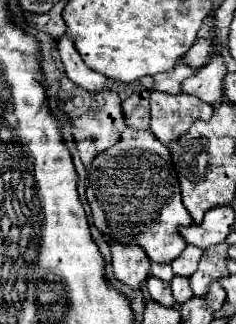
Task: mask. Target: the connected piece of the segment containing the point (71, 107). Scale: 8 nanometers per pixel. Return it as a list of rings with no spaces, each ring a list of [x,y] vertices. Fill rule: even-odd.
[[[62,77],[60,85],[62,85],[62,91],[58,95],[60,97],[60,105],[74,121],[72,135],[74,135],[76,147],[80,151],[82,163],[88,167],[98,153],[102,153],[108,147],[116,145],[120,141],[120,133],[128,127],[126,115],[122,111],[120,95],[116,91],[112,91],[112,89],[104,89],[100,93],[90,93],[86,89],[82,89],[80,85],[74,85],[68,77]]]

